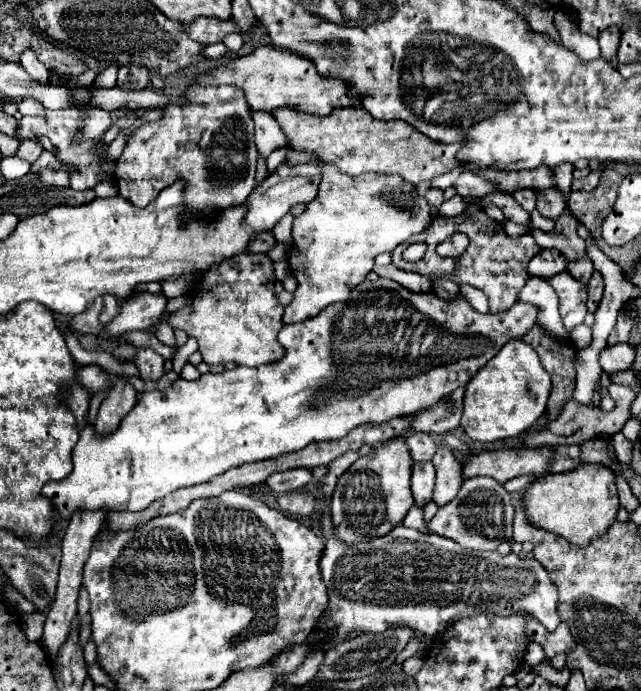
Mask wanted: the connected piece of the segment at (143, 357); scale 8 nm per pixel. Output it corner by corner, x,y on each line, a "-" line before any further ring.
136,348
134,364
144,380
158,380
164,374
164,358
152,348

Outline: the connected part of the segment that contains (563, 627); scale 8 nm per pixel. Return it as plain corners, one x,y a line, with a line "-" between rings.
524,614
524,616
528,620
528,636
544,648
548,658
554,658
558,654
568,654
568,652
572,652
576,648
576,642
574,642
574,638
572,638
572,634
568,630
568,624
562,622
554,632
548,632
548,630
540,628
538,620
534,620
528,614

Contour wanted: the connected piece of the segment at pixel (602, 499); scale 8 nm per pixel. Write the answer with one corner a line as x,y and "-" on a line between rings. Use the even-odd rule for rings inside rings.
580,464
576,470
540,476
524,494
526,514
538,528
564,536
572,544
588,546
592,538
610,530
616,520
620,502
616,490
616,474
600,464

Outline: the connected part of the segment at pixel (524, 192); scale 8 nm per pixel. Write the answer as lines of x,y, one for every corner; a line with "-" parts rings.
520,188
520,190
512,192
512,196
516,198
516,202
518,202
524,210
528,210
528,212
534,210
534,206
536,206
536,190
532,190
532,188

